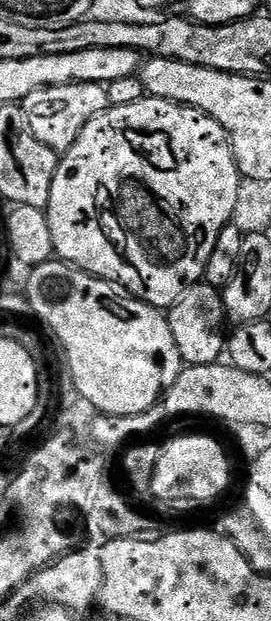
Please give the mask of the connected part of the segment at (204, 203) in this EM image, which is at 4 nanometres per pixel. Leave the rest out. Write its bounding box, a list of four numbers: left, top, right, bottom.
[48,96,240,308]

